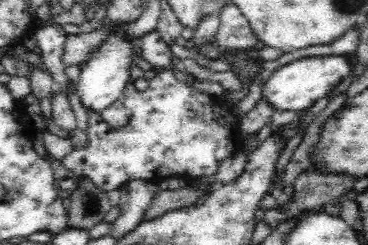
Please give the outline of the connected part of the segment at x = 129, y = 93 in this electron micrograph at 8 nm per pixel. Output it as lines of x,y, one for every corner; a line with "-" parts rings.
154,30
137,40
138,54
150,65
156,67
156,73
160,82
156,79
149,81
149,87
144,91
134,88
136,78
140,76
140,68
136,64
132,66
132,78
129,78
124,89
125,108
128,108
127,123
124,128
114,130
101,117
98,112
87,112
88,144
84,148
78,148
61,159
66,169
74,172
74,178
86,178
92,184
106,192
119,190
127,182
143,180
157,182
166,177
191,177
193,179
202,176
214,176
218,172
220,164
238,152
241,147
239,132
239,116
232,111
223,98
207,96
196,90
194,86
182,83
176,79
173,72
173,54
170,47
162,41
159,33

